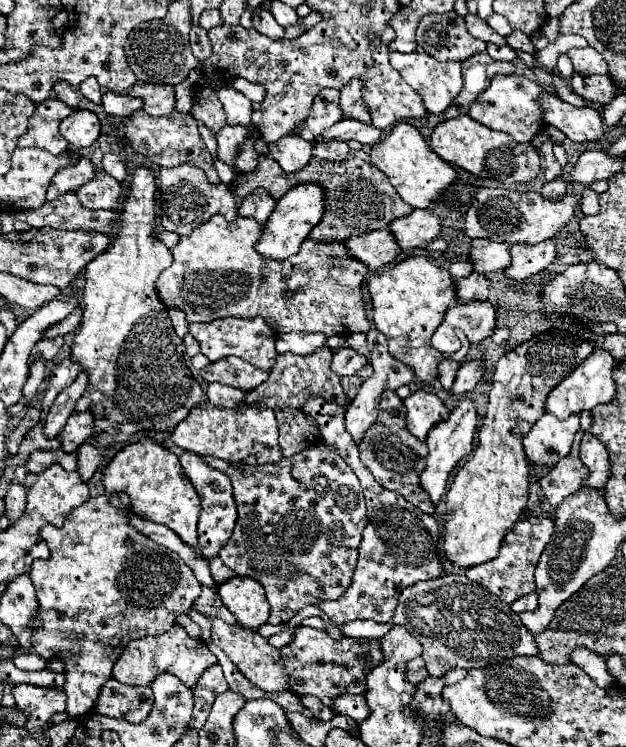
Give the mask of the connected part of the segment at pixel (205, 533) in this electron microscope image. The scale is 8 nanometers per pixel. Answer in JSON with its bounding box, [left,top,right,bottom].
[179,452,237,560]

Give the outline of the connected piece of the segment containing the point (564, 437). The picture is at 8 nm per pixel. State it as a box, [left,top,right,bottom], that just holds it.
[523,414,579,478]

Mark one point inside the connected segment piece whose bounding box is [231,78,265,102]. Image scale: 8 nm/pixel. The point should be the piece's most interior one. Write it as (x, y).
(255, 93)

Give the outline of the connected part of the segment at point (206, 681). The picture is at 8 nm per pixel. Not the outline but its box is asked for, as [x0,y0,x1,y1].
[189,664,229,730]

